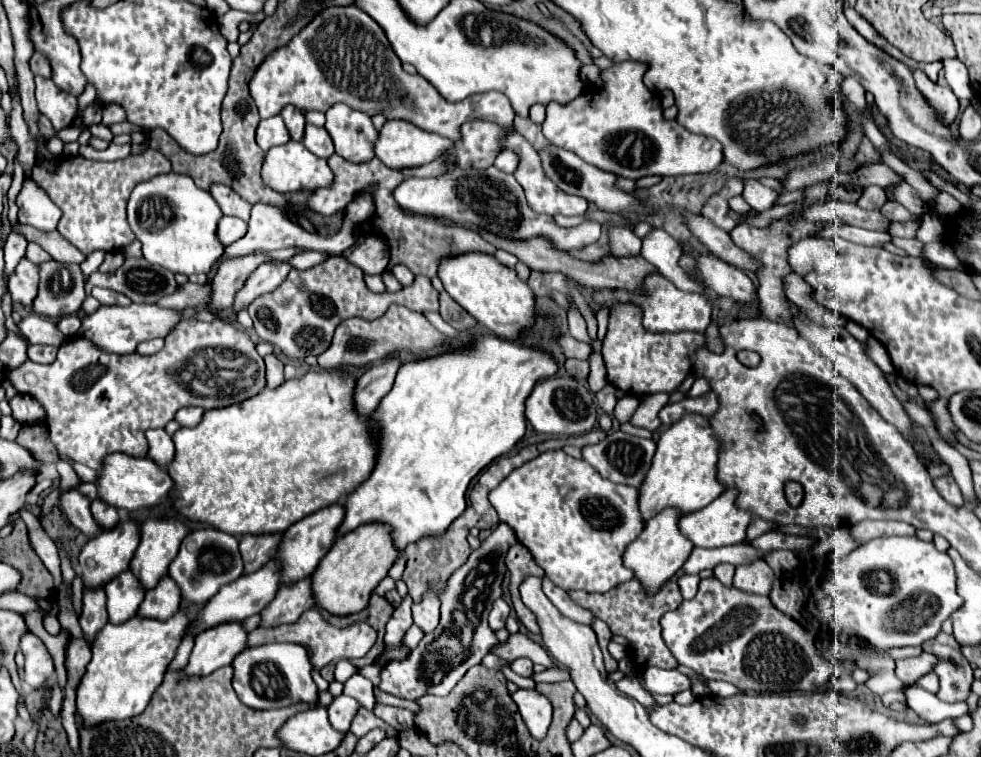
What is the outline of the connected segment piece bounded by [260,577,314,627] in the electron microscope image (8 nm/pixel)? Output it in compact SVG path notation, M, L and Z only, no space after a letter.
M310 577L298 581L294 587L280 587L276 597L262 609L260 627L278 627L298 621L298 617L314 605L310 591Z

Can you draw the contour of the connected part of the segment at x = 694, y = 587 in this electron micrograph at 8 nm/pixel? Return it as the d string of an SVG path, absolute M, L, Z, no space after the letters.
M682 575L678 579L678 585L680 585L680 591L682 591L682 597L684 599L692 599L698 593L700 577L698 575Z

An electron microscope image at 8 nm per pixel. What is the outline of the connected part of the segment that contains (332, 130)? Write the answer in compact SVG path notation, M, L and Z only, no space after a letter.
M332 105L325 113L326 131L330 133L336 153L354 163L370 161L374 157L374 143L378 139L378 131L372 125L372 119L354 111L348 105Z

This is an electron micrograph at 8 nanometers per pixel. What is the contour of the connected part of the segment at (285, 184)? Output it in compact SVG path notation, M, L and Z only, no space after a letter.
M290 141L282 147L270 149L264 159L262 167L262 179L266 181L268 187L278 189L280 193L294 193L294 191L314 191L314 189L324 189L326 185L334 183L334 173L330 173L328 161L316 157L314 153L308 153L308 149L302 143Z

